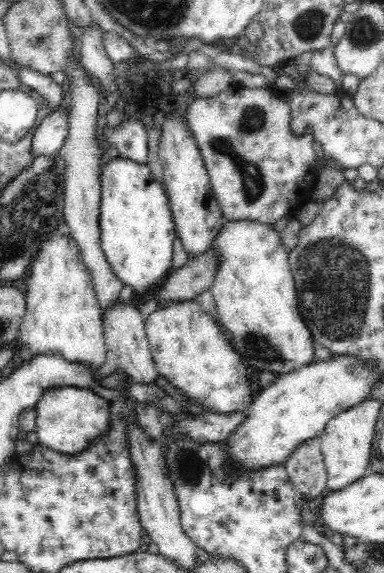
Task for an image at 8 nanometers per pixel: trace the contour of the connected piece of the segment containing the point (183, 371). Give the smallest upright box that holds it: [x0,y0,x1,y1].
[145,301,252,413]

